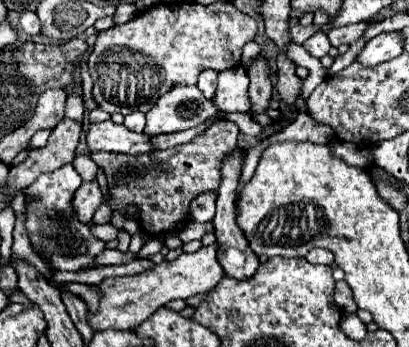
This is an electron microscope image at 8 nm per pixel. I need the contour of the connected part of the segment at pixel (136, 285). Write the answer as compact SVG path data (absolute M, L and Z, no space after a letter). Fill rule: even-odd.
M212 243L208 247L198 249L190 255L180 255L178 259L170 263L158 263L152 269L128 275L128 277L108 277L98 287L102 289L100 309L96 315L88 313L88 319L94 327L94 331L104 329L132 329L144 323L156 309L160 309L164 303L172 299L188 299L198 293L208 293L216 283L224 277L224 269L218 263L218 243Z

